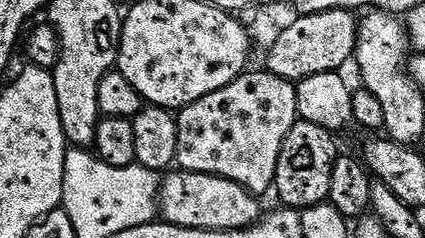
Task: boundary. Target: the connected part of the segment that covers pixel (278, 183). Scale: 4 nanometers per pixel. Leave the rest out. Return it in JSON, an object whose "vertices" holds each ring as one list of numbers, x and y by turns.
{"vertices":[[296,122,289,130,281,146,281,158,277,158,277,170,273,185,274,195,279,195,279,204,296,210,311,208,324,203,329,197,329,178,333,178,333,166,337,149,333,132,319,124]]}

